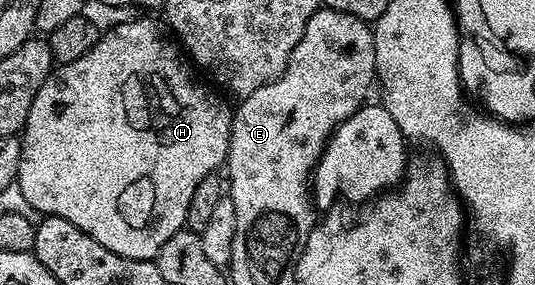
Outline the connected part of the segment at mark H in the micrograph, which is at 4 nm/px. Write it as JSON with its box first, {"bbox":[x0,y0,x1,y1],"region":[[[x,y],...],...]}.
{"bbox":[16,16,234,262],"region":[[[137,16],[126,24],[118,24],[114,28],[103,31],[98,44],[94,44],[94,48],[90,48],[86,56],[65,66],[57,65],[52,73],[46,76],[42,88],[38,88],[38,96],[34,96],[34,104],[30,104],[30,116],[26,116],[26,124],[19,135],[20,167],[16,177],[16,182],[22,188],[22,196],[26,196],[27,202],[34,204],[40,215],[70,220],[74,228],[98,240],[102,248],[110,248],[110,252],[123,258],[143,262],[155,260],[162,244],[166,244],[166,240],[170,240],[174,232],[185,229],[190,212],[190,200],[194,197],[194,188],[198,188],[198,184],[202,184],[206,176],[217,173],[227,163],[234,113],[233,107],[231,105],[228,107],[215,94],[217,91],[211,85],[203,86],[192,75],[193,67],[182,57],[181,47],[169,37],[165,27],[163,25],[160,27],[158,23],[151,22],[148,18],[151,17]]]}

